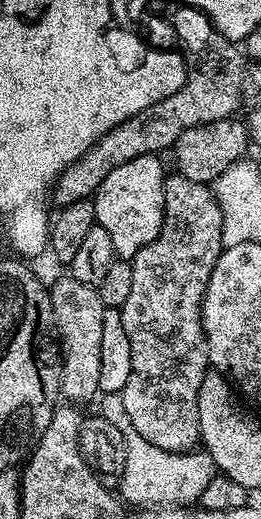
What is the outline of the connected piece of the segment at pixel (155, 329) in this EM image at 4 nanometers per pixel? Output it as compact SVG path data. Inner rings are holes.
M173 172L164 179L164 218L154 243L146 243L136 257L131 258L134 280L130 296L120 310L122 327L130 339L130 379L119 395L134 423L134 431L142 435L154 447L171 453L187 453L201 444L200 420L196 396L208 364L208 344L200 318L206 283L214 271L214 263L222 252L222 211L216 202L216 194L208 185L186 179Z

